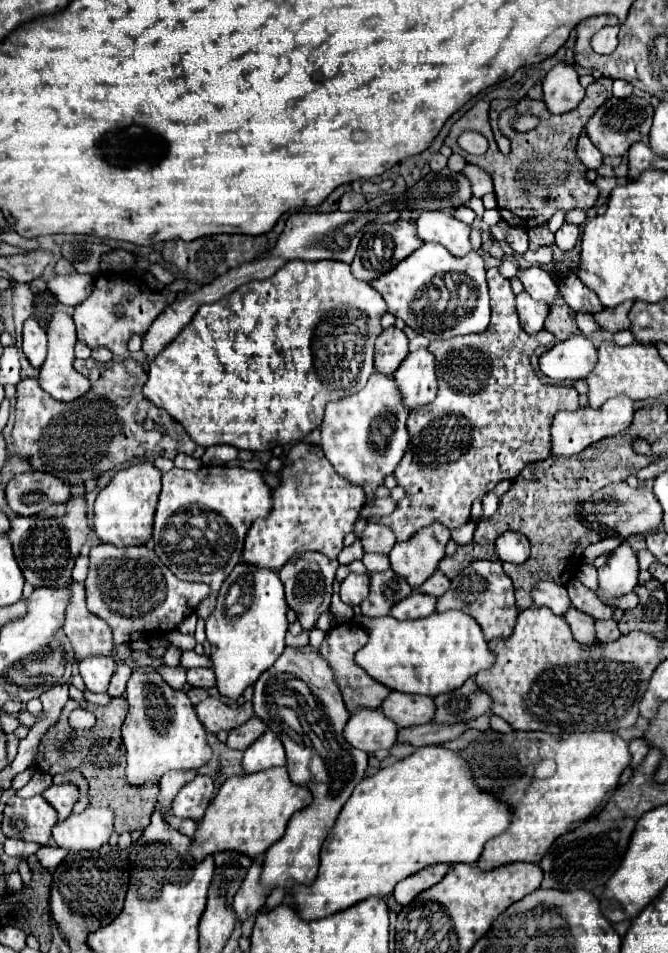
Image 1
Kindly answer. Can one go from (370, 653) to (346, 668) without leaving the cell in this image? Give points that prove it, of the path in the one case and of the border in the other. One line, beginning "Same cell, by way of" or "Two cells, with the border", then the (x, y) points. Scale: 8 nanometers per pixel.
Two cells, with the border (360, 625), (362, 629), (368, 632), (368, 642), (355, 654), (355, 662), (360, 664), (361, 668), (371, 678), (390, 688)

